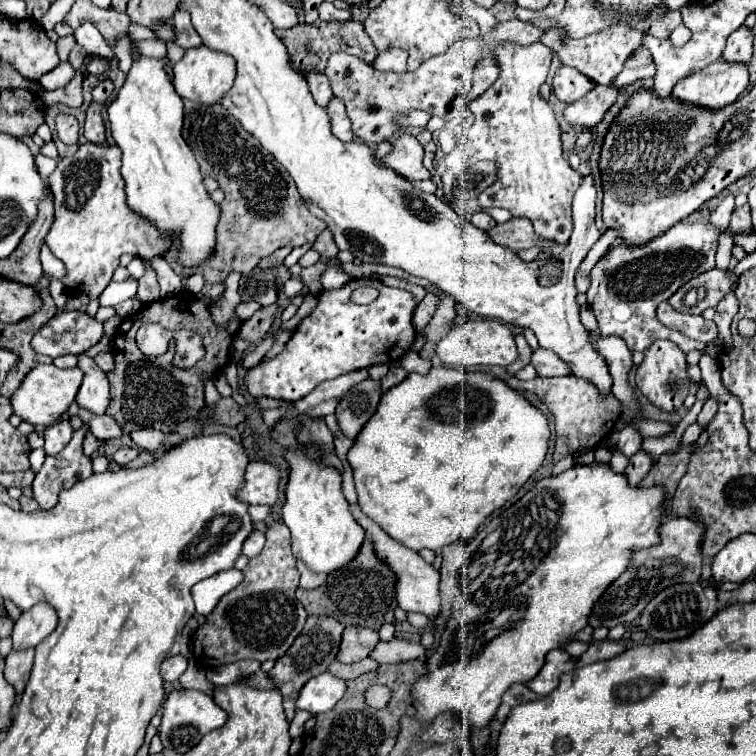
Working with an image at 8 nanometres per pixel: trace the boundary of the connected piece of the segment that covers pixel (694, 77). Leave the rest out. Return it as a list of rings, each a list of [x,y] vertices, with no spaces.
[[[716,60],[711,68],[703,68],[685,76],[673,88],[673,96],[689,104],[707,108],[723,108],[737,100],[749,86],[749,64]]]

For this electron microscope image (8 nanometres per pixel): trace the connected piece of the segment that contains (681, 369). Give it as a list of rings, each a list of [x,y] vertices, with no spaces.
[[[655,340],[645,352],[645,358],[637,370],[637,388],[661,410],[665,412],[675,412],[685,396],[689,394],[689,384],[687,382],[687,360],[685,360],[685,352],[673,344],[671,340]]]

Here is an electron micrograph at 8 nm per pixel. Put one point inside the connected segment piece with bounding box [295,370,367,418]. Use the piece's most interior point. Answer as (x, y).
(322, 401)

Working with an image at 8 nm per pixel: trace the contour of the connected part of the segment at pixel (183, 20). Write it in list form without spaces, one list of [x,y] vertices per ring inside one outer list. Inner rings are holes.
[[[177,10],[172,21],[172,25],[174,26],[175,24],[175,30],[177,30],[177,44],[179,44],[179,46],[183,46],[183,48],[197,48],[199,44],[203,44],[201,36],[197,34],[197,30],[195,30],[193,24],[191,24],[189,12]]]

